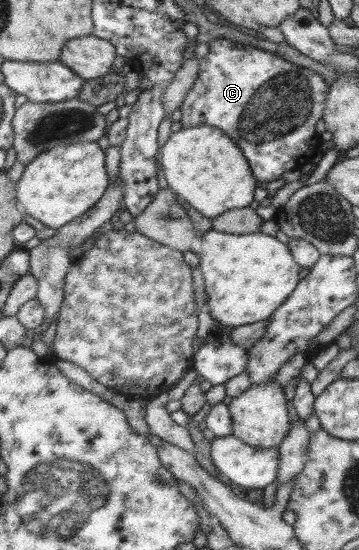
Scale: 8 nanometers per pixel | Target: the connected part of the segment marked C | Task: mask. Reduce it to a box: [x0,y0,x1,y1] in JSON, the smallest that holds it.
[180,38,330,181]

